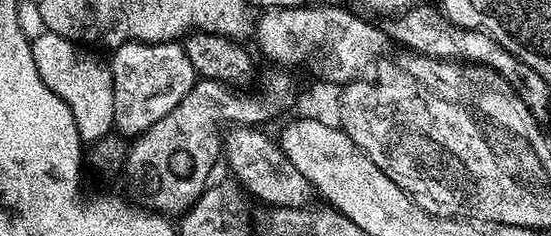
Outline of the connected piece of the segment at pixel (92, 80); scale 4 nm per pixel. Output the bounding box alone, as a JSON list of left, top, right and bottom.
[30,29,115,143]

